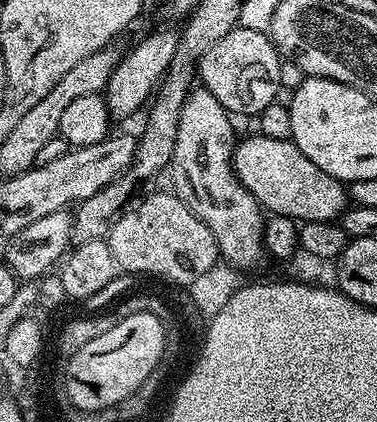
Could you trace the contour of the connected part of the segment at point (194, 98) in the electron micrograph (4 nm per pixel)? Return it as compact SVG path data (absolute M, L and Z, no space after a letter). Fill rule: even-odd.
M205 89L192 90L183 104L177 125L177 141L169 168L173 194L205 221L213 241L219 247L222 262L235 267L255 267L265 259L263 249L263 221L265 212L259 202L241 185L235 172L234 158L237 134L231 124L232 116Z

